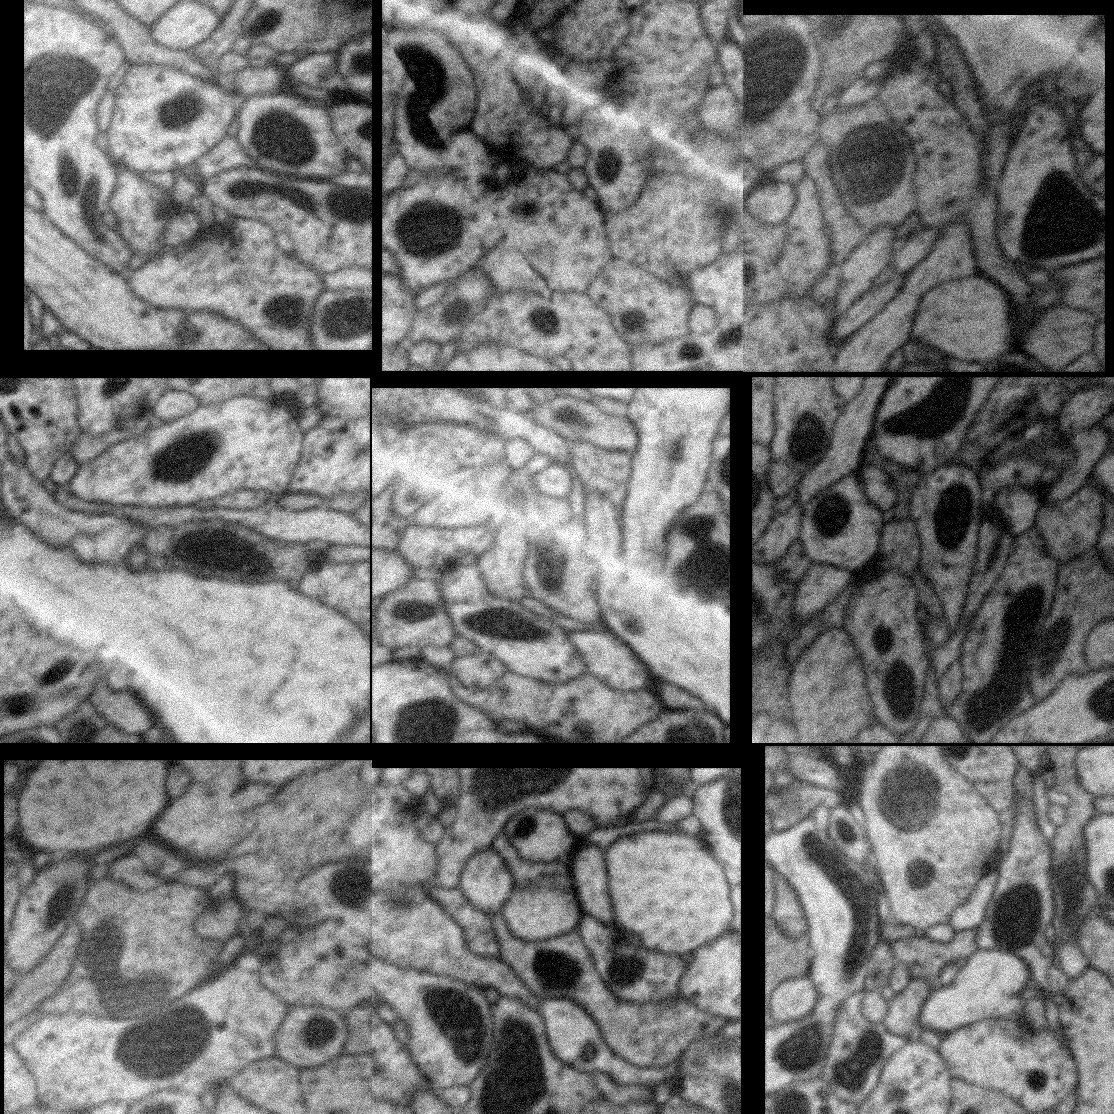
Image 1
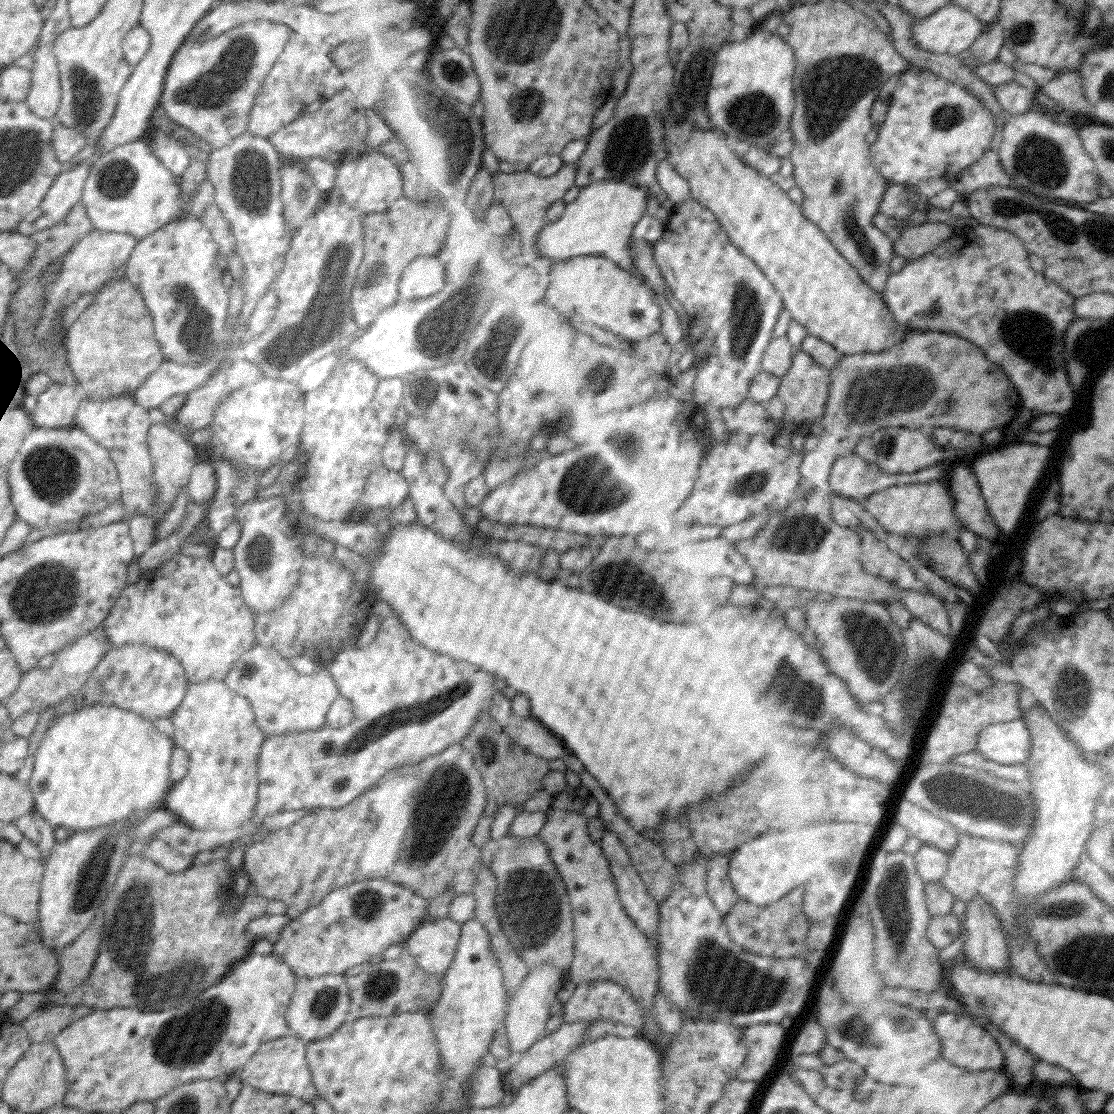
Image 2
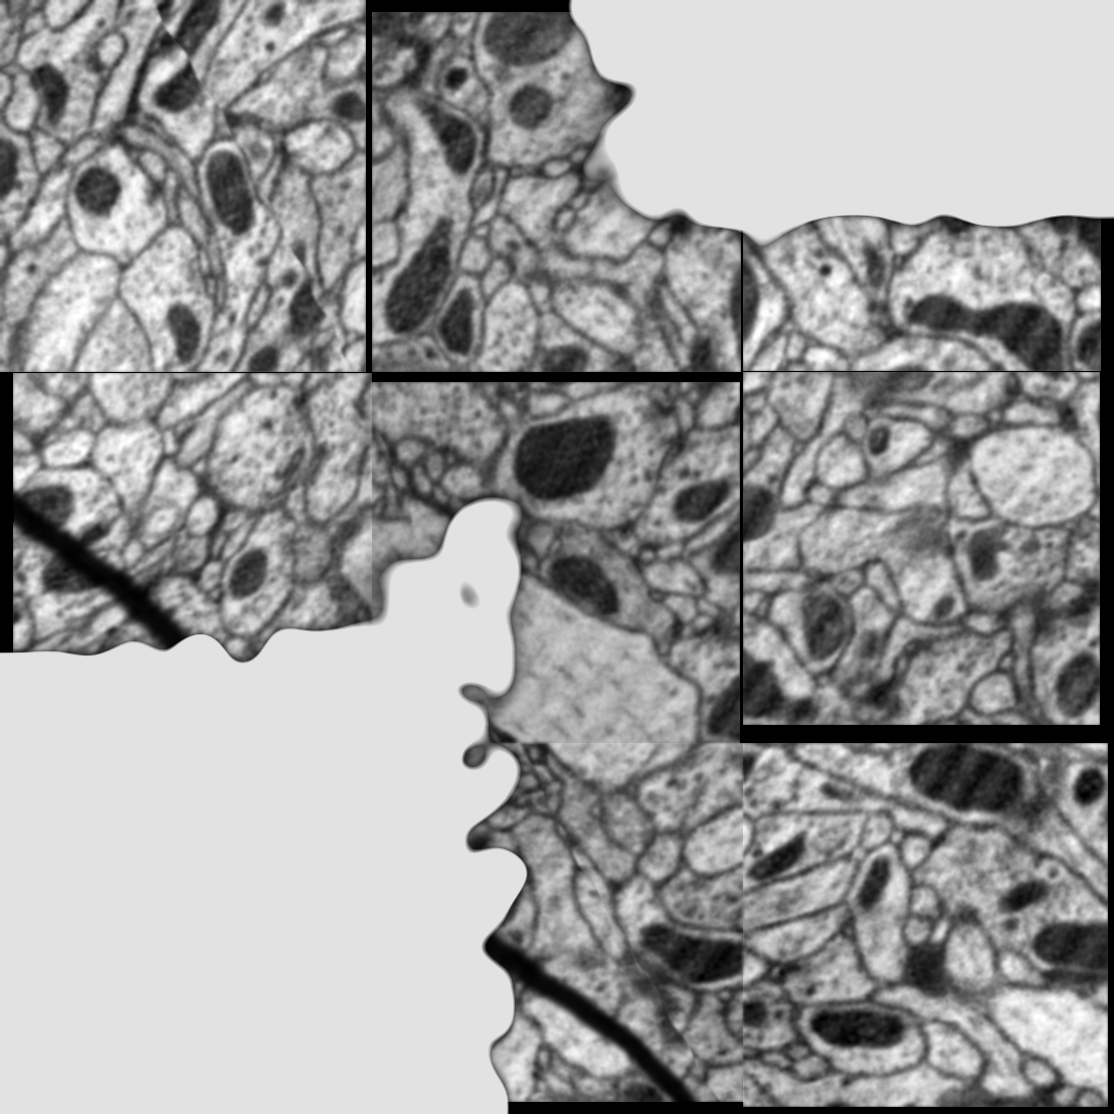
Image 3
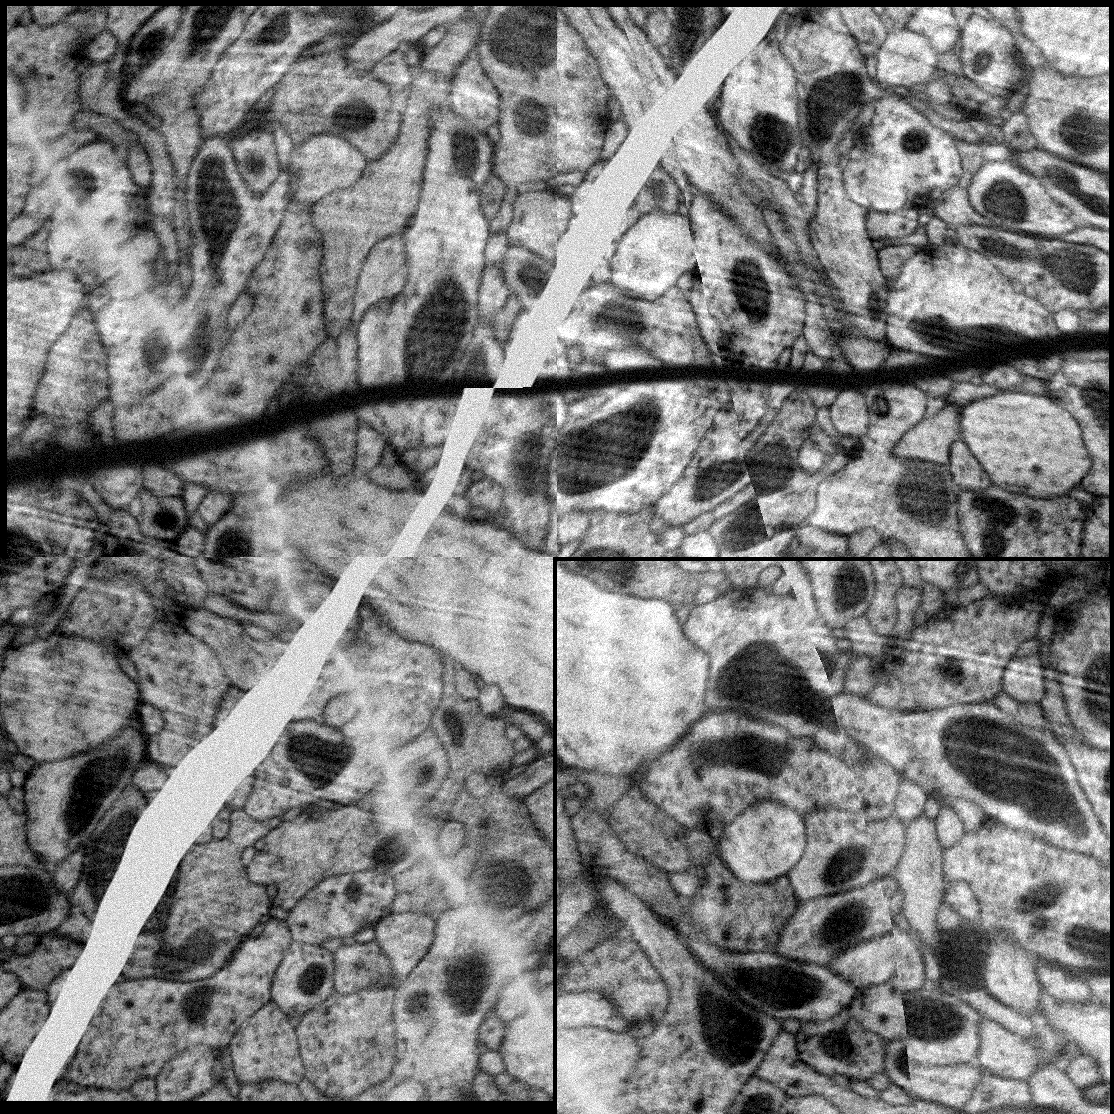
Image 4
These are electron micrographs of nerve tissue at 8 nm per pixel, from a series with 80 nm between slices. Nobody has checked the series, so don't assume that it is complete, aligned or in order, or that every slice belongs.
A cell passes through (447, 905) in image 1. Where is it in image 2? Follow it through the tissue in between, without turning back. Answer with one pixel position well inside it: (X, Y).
(878, 559)

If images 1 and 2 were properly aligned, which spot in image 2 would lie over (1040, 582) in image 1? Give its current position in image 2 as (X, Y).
(350, 229)

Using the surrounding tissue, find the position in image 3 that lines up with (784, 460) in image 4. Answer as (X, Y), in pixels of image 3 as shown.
(758, 505)

